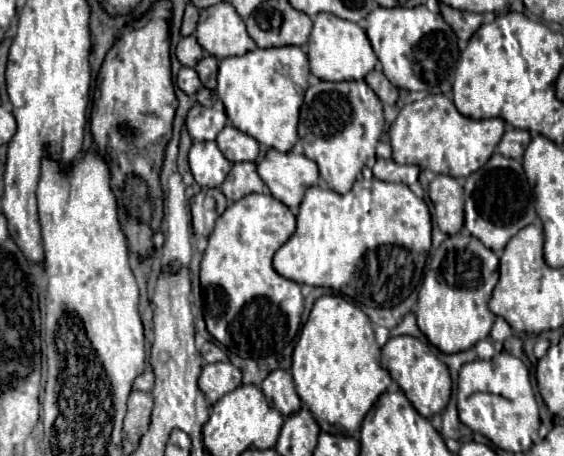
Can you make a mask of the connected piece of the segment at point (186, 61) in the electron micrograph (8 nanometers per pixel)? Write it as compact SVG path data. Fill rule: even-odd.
M191 34L191 36L181 38L181 42L177 44L175 54L177 54L177 58L179 58L179 62L181 62L183 66L191 66L191 68L195 68L195 64L203 58L205 50L199 46L197 38Z

